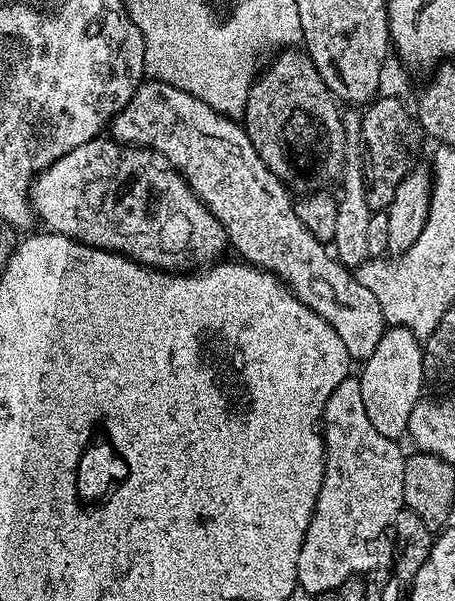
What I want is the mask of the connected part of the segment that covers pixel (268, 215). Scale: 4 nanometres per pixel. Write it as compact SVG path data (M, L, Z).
M145 79L135 95L131 95L131 103L127 103L123 111L114 115L111 137L123 145L151 149L157 156L164 157L185 178L185 182L192 187L193 194L219 219L232 248L237 248L238 258L258 269L274 273L301 302L311 307L311 311L315 311L333 328L333 333L339 335L341 348L348 351L354 362L364 363L368 360L387 328L385 316L375 295L371 295L371 291L367 291L367 287L363 287L363 283L359 283L356 276L330 252L326 242L315 239L315 235L311 235L299 215L295 215L294 198L290 190L271 172L267 163L259 159L259 151L255 151L251 139L234 118L223 116L203 103L203 99L171 83Z

